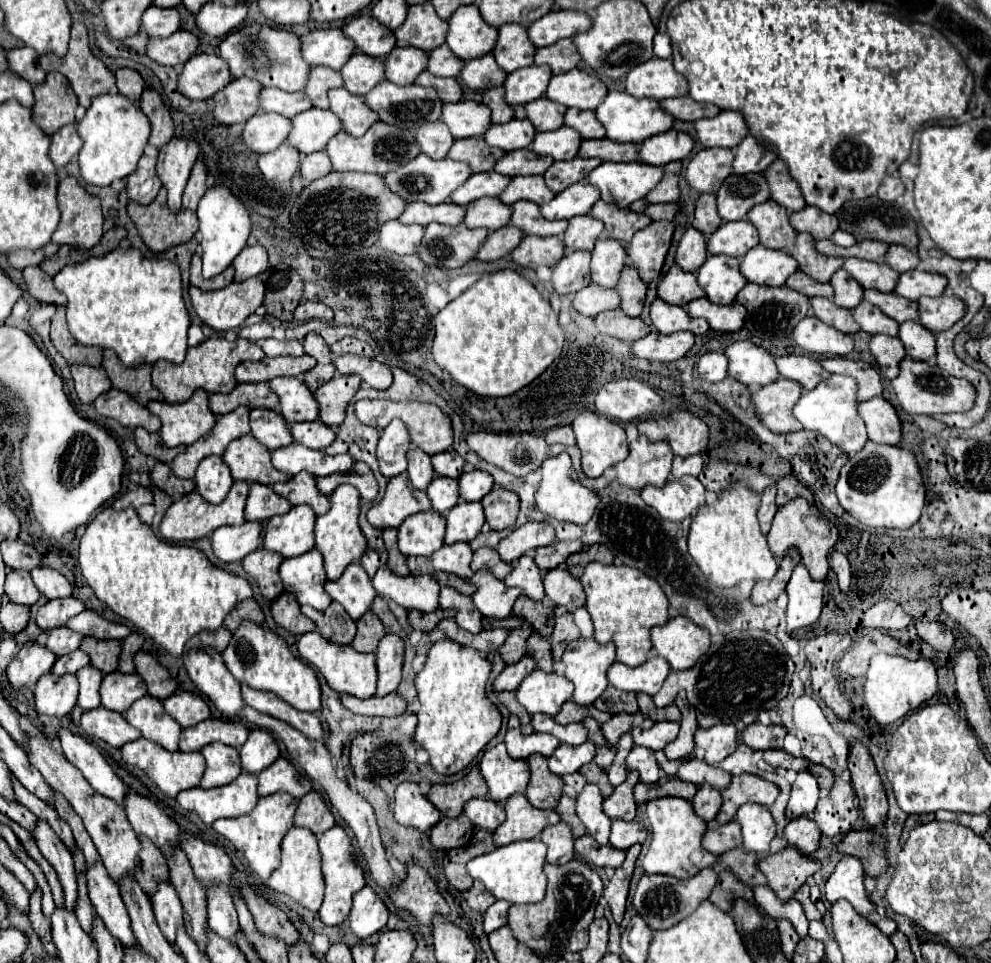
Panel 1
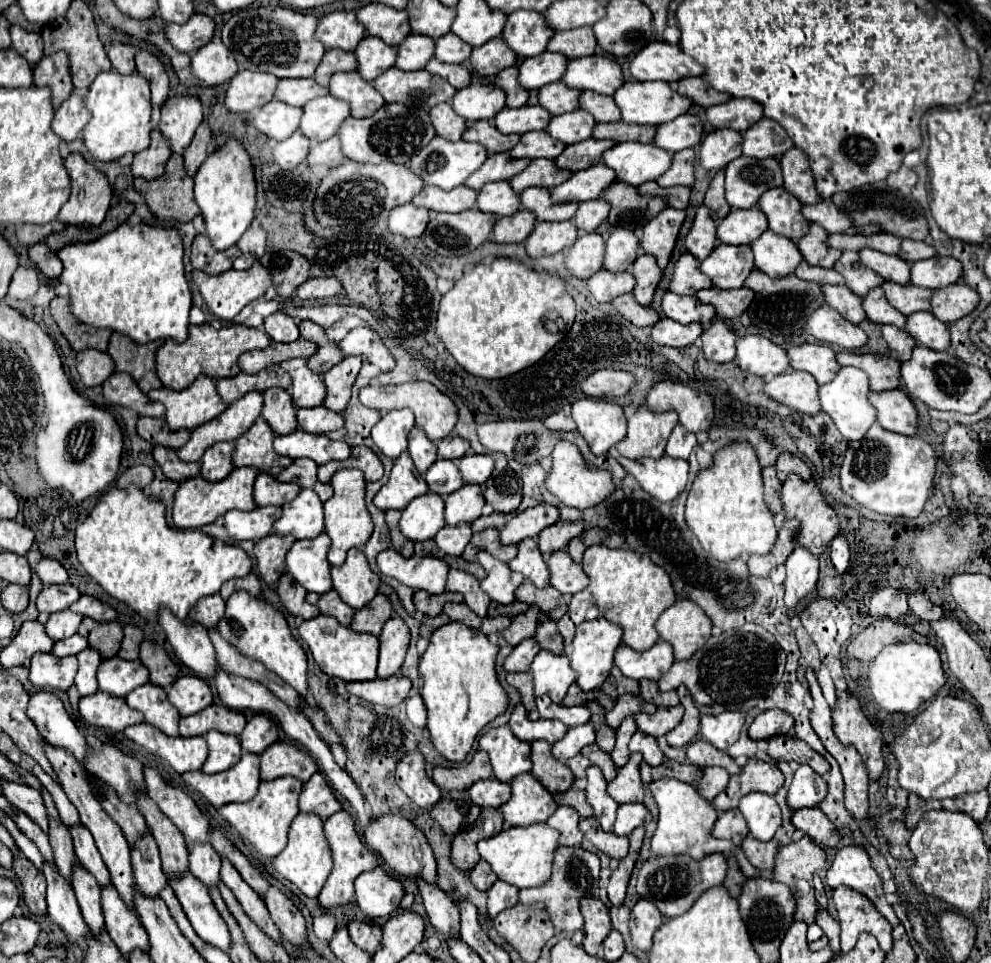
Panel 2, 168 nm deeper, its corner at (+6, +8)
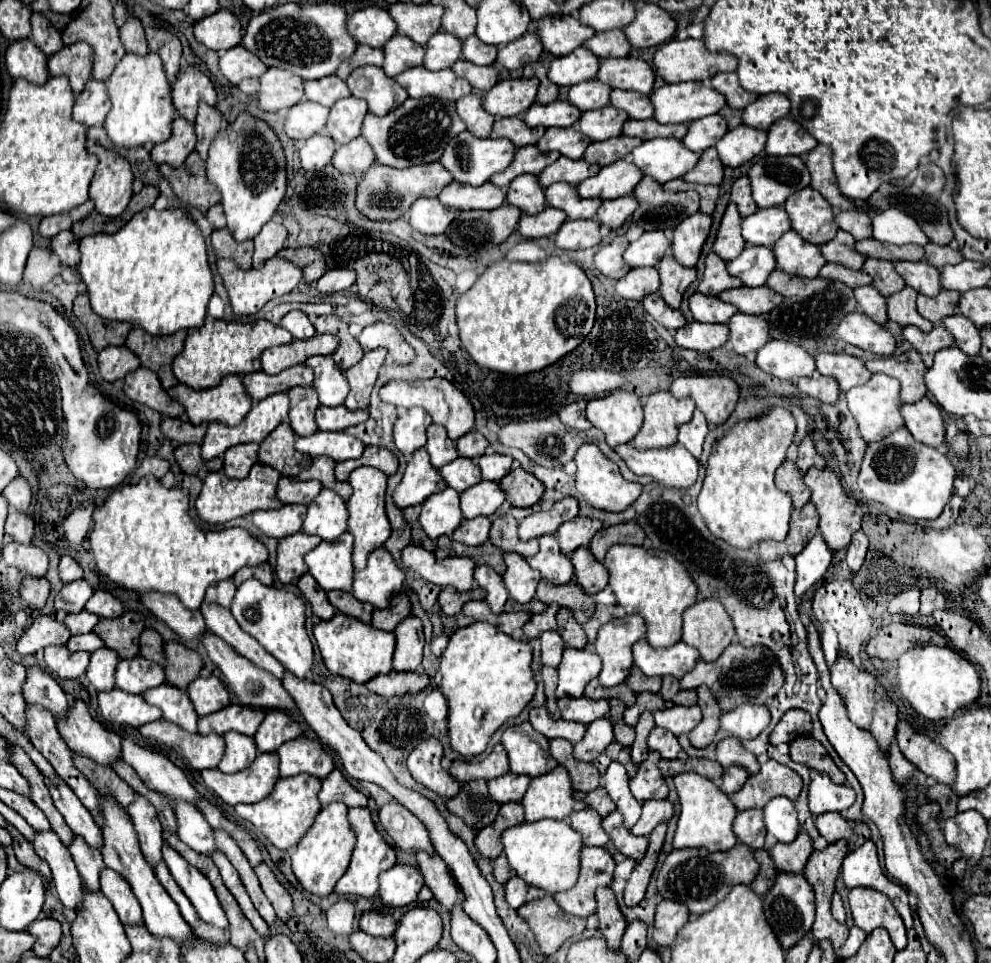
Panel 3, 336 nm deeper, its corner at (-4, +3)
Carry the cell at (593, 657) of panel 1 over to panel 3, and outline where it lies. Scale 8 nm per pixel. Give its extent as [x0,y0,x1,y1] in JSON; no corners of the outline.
[594,616,644,688]

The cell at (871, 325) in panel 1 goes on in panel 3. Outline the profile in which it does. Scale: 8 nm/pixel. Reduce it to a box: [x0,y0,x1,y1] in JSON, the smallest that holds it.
[888,286,934,332]

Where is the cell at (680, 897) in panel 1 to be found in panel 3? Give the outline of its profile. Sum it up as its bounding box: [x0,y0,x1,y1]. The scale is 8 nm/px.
[656,844,758,916]

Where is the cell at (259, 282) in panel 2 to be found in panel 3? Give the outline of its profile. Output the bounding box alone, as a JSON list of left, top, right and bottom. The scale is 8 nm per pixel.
[216,256,302,316]

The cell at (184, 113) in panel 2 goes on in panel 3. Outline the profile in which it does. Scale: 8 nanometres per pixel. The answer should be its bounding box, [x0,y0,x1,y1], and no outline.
[172,66,216,122]

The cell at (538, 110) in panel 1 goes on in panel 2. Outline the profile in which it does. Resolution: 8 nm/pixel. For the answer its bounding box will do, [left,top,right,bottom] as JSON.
[540,81,582,115]

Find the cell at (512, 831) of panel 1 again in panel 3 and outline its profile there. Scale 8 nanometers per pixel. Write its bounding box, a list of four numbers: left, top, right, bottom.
[524,766,586,822]

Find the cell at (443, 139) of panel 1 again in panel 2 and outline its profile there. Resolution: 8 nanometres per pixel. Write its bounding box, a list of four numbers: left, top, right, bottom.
[430,103,466,141]

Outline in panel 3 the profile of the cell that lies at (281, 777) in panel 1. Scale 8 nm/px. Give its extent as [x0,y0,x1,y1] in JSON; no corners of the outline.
[278,736,334,780]

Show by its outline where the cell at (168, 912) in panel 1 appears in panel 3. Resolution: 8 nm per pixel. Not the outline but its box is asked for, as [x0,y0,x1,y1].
[128,796,164,866]

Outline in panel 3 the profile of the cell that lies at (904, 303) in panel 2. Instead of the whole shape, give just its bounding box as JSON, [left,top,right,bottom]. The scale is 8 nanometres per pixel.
[916,290,960,324]

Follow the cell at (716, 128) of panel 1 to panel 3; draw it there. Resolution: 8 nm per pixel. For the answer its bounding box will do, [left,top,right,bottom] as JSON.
[742,94,788,130]

